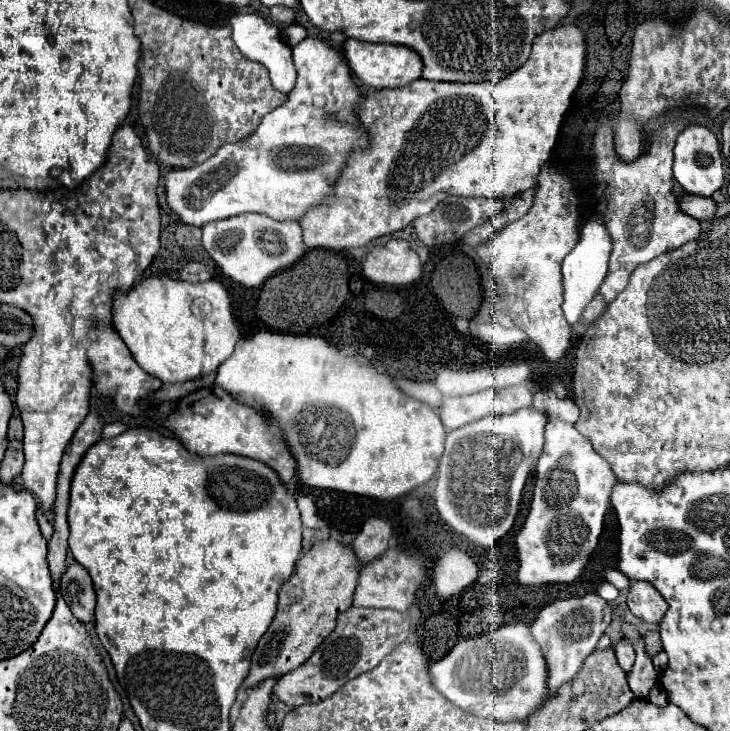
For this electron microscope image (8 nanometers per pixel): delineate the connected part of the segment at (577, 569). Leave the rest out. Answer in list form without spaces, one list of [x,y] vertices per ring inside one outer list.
[[[559,418],[549,420],[543,454],[537,462],[531,510],[515,538],[521,584],[571,584],[581,576],[603,530],[603,518],[615,484],[617,478],[607,460],[593,450],[591,442],[573,424]]]

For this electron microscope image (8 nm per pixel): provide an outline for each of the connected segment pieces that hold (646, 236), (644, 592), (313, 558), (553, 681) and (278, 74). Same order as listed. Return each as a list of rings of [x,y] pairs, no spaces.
[[[685,122],[665,124],[659,132],[653,134],[649,152],[639,156],[635,162],[621,162],[613,148],[613,128],[609,124],[601,126],[593,138],[593,172],[595,172],[595,212],[603,216],[607,230],[613,238],[613,252],[609,262],[609,274],[599,290],[605,302],[613,302],[617,294],[627,286],[631,272],[659,254],[671,252],[691,240],[697,240],[701,234],[699,220],[683,214],[673,196],[673,146],[677,134],[685,128]]]
[[[633,582],[627,594],[629,610],[645,622],[661,622],[667,612],[667,602],[649,582]]]
[[[335,540],[313,544],[309,552],[299,558],[293,576],[279,590],[277,612],[251,656],[251,668],[243,686],[259,686],[263,680],[279,678],[309,660],[315,648],[333,632],[337,616],[351,608],[357,578],[359,564],[349,546]]]
[[[587,594],[583,598],[565,598],[547,604],[531,624],[531,634],[541,646],[547,666],[549,666],[549,688],[551,694],[563,682],[569,682],[581,668],[583,660],[595,650],[597,640],[605,634],[611,624],[611,606],[597,594]]]
[[[235,14],[231,18],[231,26],[233,26],[233,42],[237,44],[241,54],[251,60],[261,62],[269,70],[271,82],[277,90],[281,90],[285,94],[291,92],[295,86],[295,64],[291,58],[291,48],[281,38],[281,28],[277,24],[267,22],[259,14]]]

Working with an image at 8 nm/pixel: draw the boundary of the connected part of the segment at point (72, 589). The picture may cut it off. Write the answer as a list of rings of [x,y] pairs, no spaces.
[[[73,562],[61,576],[59,592],[63,594],[65,602],[69,604],[73,616],[81,622],[91,622],[95,614],[95,590],[91,584],[89,572],[79,564]]]

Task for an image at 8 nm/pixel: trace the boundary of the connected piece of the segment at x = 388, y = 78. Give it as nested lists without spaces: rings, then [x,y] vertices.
[[[347,40],[345,54],[347,54],[347,64],[349,64],[353,76],[371,88],[401,88],[401,86],[407,86],[409,82],[421,78],[421,58],[417,52],[407,50],[407,46],[369,44],[369,42],[361,42],[361,40]]]

